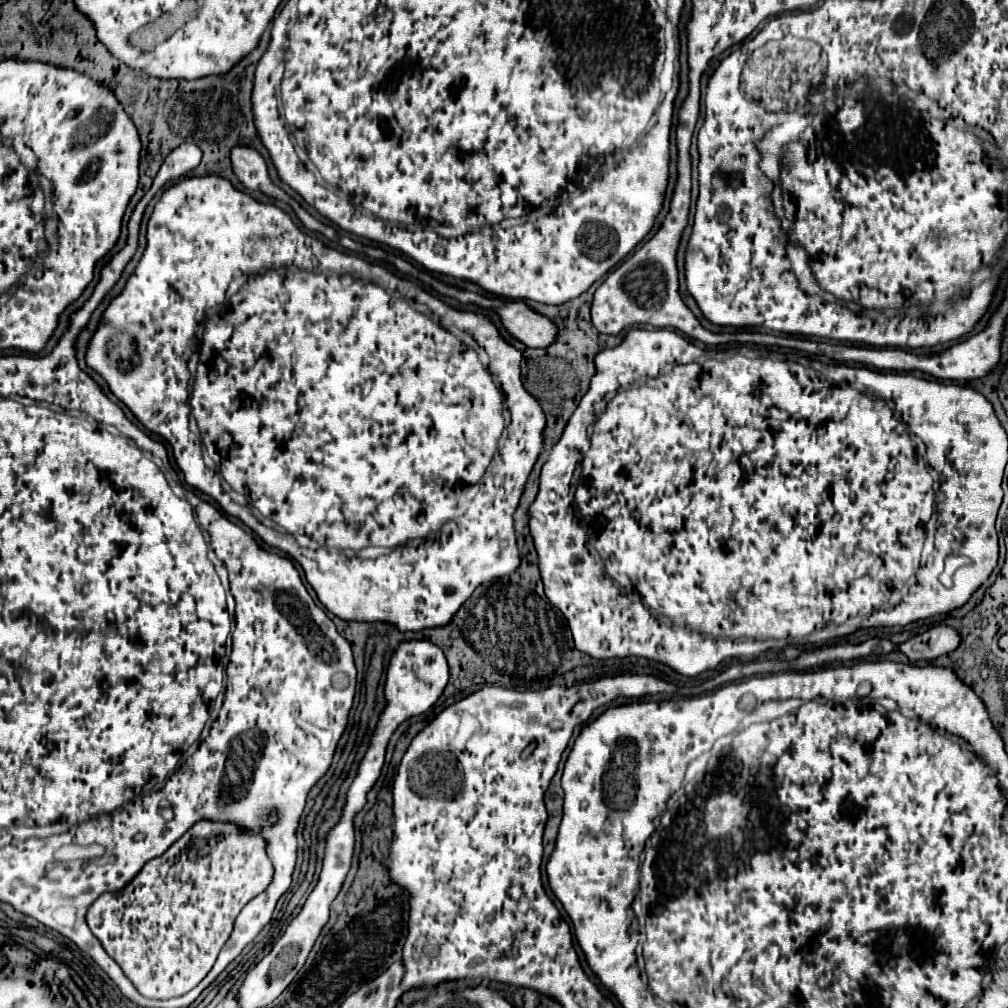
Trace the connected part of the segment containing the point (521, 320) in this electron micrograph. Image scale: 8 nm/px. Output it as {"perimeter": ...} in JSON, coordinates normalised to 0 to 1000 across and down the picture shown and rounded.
{"perimeter":[[[501,298],[493,312],[499,317],[499,323],[521,343],[525,345],[543,345],[553,337],[553,323],[547,315],[531,310],[525,302],[515,298]]]}

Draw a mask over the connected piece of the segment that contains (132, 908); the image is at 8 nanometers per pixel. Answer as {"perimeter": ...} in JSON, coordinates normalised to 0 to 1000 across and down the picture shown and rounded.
{"perimeter":[[[197,813],[189,821],[189,827],[205,835],[203,849],[193,853],[178,839],[170,839],[162,849],[148,853],[124,881],[102,885],[86,903],[86,919],[144,990],[168,992],[191,982],[205,968],[205,962],[211,960],[239,901],[271,875],[273,861],[265,849],[265,833],[261,829],[241,825],[231,815],[209,813]]]}

